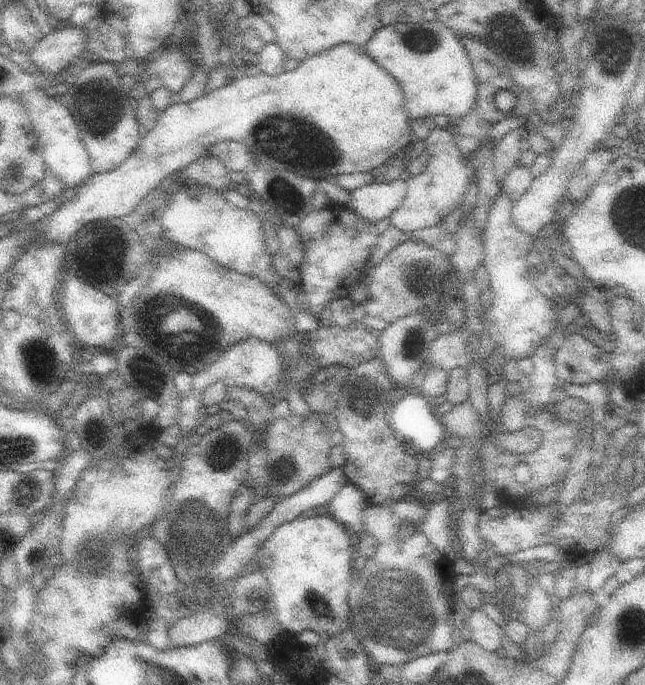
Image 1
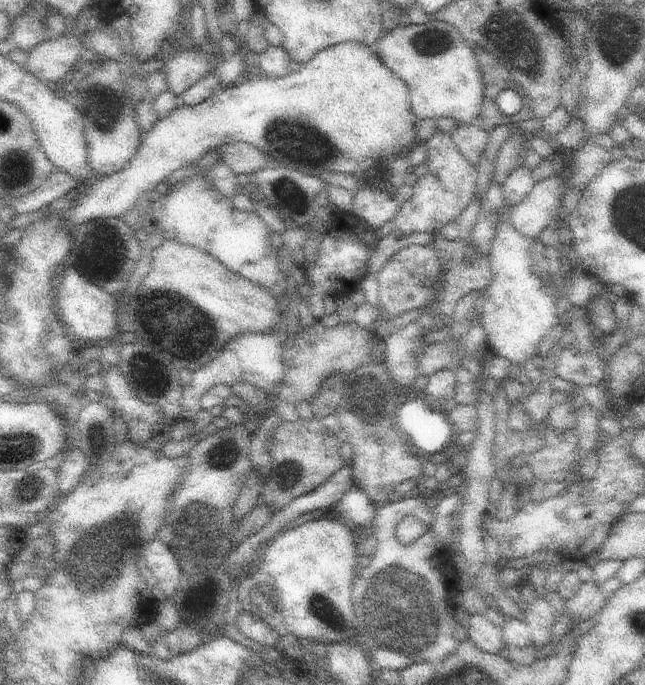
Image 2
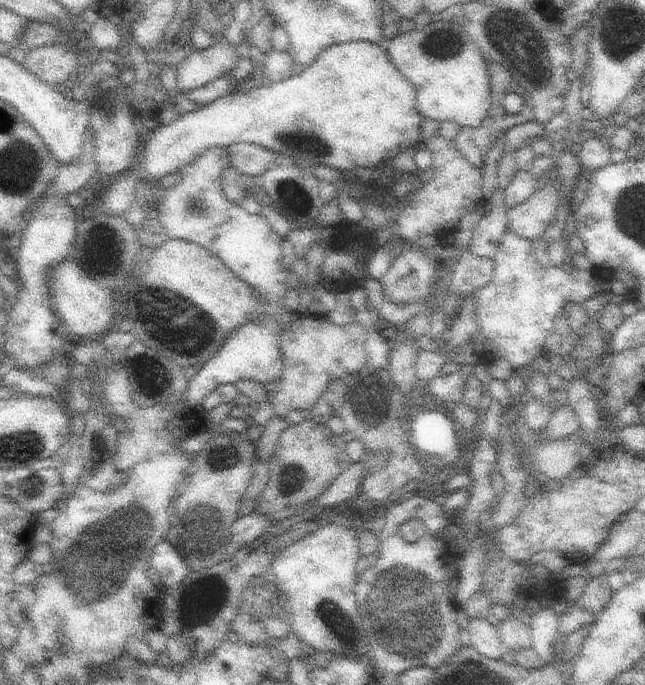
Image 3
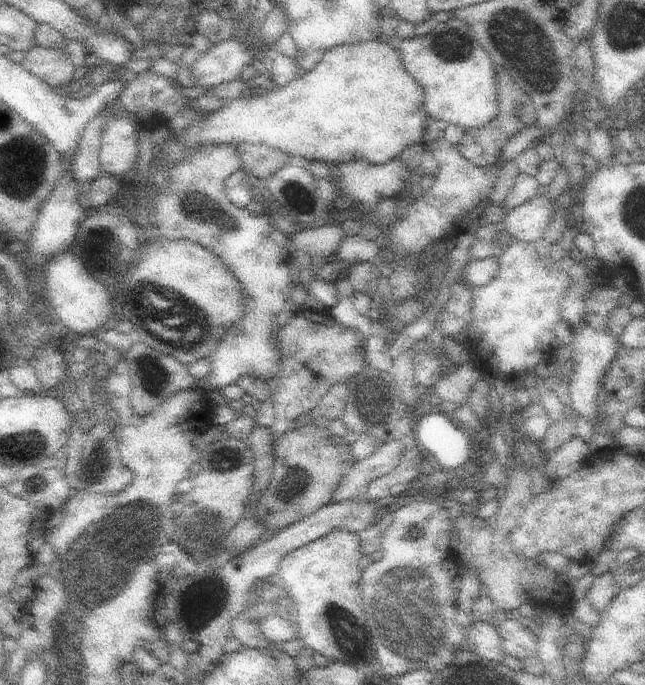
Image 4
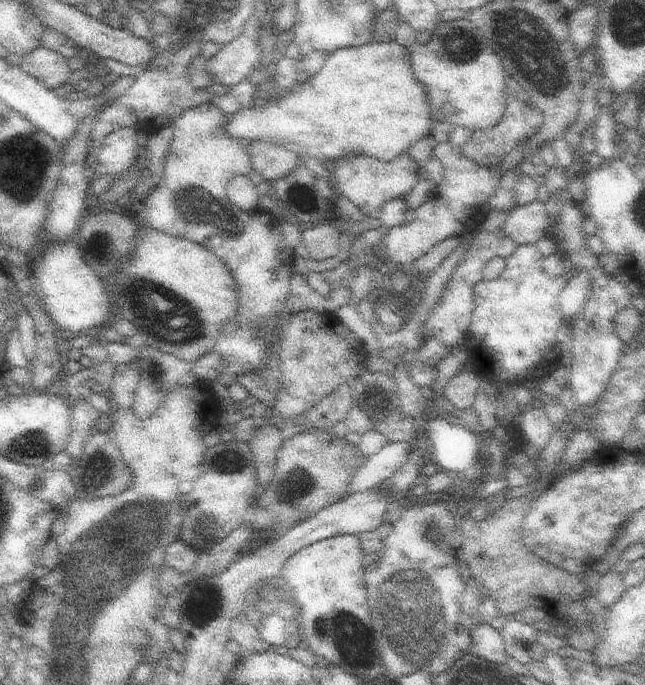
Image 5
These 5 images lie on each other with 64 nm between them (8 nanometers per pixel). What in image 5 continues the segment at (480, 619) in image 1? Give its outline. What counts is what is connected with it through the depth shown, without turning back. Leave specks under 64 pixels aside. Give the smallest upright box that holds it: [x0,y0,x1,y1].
[469,624,509,664]

